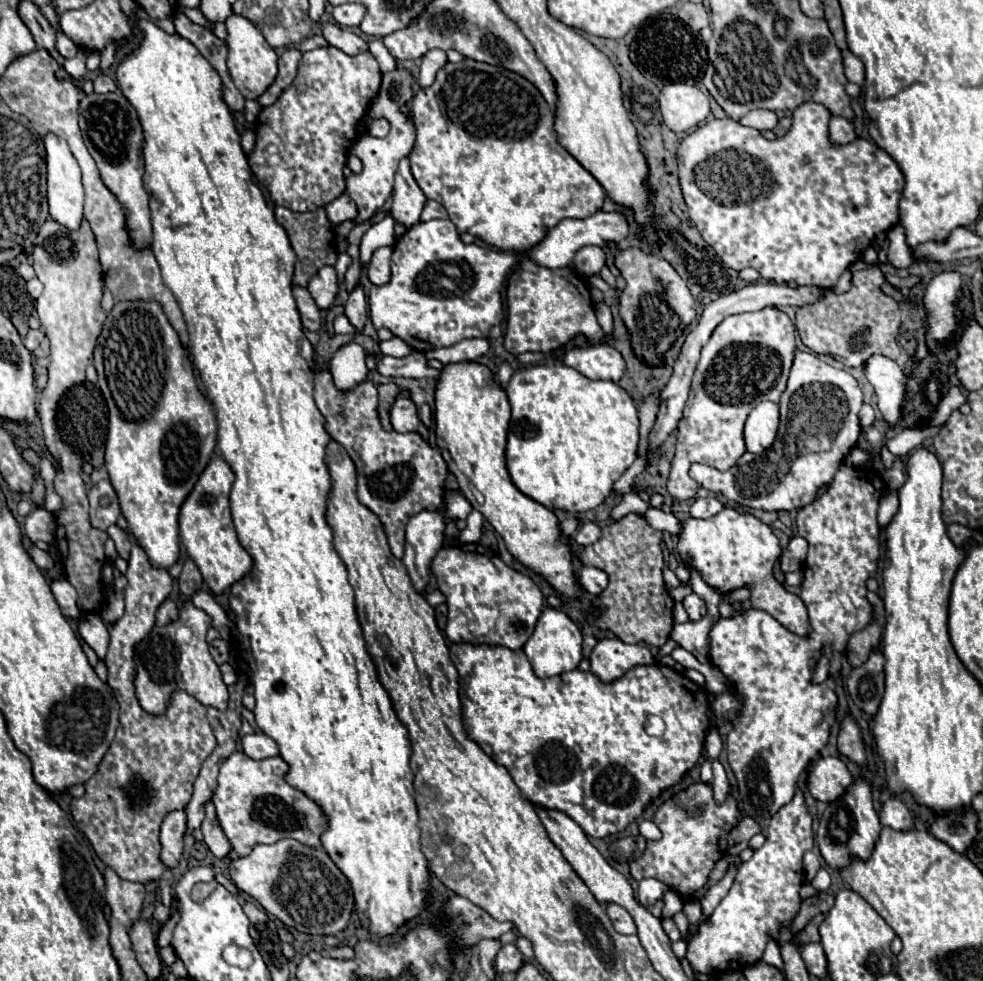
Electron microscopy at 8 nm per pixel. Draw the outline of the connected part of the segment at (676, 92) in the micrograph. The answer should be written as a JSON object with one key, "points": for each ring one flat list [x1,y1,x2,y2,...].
{"points":[[684,82,666,84,660,92,658,104,664,124,672,132,686,132,696,128,710,116,710,104,704,92]]}

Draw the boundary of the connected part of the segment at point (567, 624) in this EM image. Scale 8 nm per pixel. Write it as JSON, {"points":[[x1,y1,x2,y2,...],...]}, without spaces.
{"points":[[546,608,536,622,534,634,524,644,524,654,528,656,532,670,538,678,550,678,550,676,558,676,562,672,570,672,570,670,578,668,578,664,582,660,582,632,564,612]]}

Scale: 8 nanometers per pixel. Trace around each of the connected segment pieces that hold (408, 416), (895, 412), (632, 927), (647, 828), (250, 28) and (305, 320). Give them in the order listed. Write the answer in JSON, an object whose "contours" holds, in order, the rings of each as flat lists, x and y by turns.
{"contours":[[[398,396,392,406,390,420,392,420,392,426,396,432,416,432,416,428,420,424,416,404,410,398]],[[872,356,868,358,864,370,866,370,866,378,876,390,882,418,890,426,898,426,904,420,904,394,908,382,902,368,890,358]],[[608,904,606,912,612,920,612,926,620,934,636,934,636,924,632,922,632,916,618,904]],[[642,820,640,824,638,824,638,830,640,830,640,834,646,838,646,840,658,840,662,834,660,834,660,830,658,830,658,826,654,824,654,822,650,822,650,820]],[[232,14,226,20,226,30,228,30,228,40,226,42,228,42,228,70,230,70,230,76,232,76,236,88,242,92,244,98,256,100,276,80,278,56,272,50,272,46,266,42,266,38,260,34,260,30,252,22,248,22,246,18]],[[294,286,294,300,296,300,296,306,298,306,298,312,300,312,300,320,302,320,302,328,310,330,310,332,316,332,320,328,320,310,318,306,314,304,310,292,306,288,300,288,300,286]]]}

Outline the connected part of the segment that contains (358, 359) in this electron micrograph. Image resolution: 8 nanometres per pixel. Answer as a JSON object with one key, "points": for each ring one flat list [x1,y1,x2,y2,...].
{"points":[[346,344,330,360,330,372,340,390,350,390,368,376,366,352,358,344]]}

